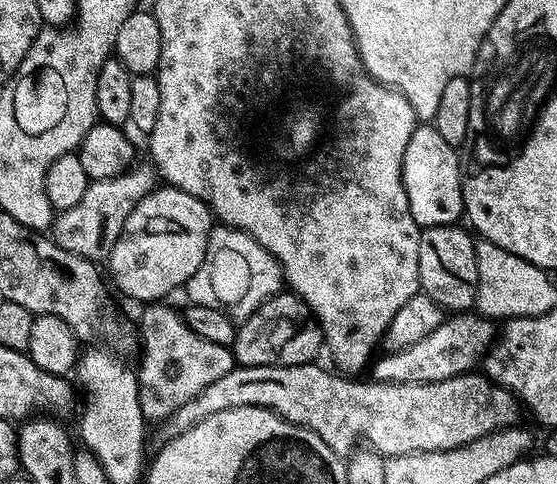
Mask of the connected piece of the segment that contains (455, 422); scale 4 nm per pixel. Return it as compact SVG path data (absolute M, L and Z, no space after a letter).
M308 364L306 366L240 366L236 365L234 370L225 372L225 376L221 376L221 380L213 380L213 384L208 384L198 396L193 396L193 400L189 400L182 406L177 408L177 412L173 412L173 416L169 416L164 422L158 423L155 434L156 443L162 444L173 440L177 436L181 436L181 432L189 432L189 428L193 428L201 420L205 420L209 416L217 416L217 412L225 412L233 408L245 408L246 406L260 406L266 410L271 410L274 414L281 415L287 422L292 422L298 426L305 427L306 430L312 430L317 436L321 436L321 440L325 440L325 444L329 444L329 448L333 448L333 452L337 452L341 456L347 456L356 449L357 444L364 438L366 445L370 449L383 455L384 459L401 456L402 454L415 453L429 453L437 452L438 450L456 449L458 446L463 446L467 442L475 441L479 437L486 434L493 433L495 430L505 429L507 427L514 427L520 420L519 410L521 414L521 406L514 394L503 386L498 386L496 382L491 381L490 378L484 376L479 372L468 372L465 374L458 374L449 380L441 380L440 382L422 382L421 384L397 384L396 382L376 382L374 380L366 380L367 382L355 382L359 380L352 380L350 377L344 376L339 372L332 372L330 369L322 370L319 364Z

